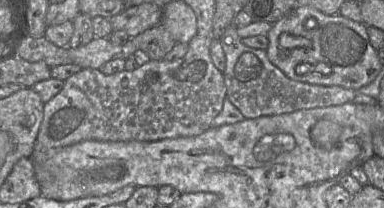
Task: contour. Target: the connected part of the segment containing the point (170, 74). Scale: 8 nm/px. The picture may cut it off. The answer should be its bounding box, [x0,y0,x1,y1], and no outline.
[30,34,227,184]

